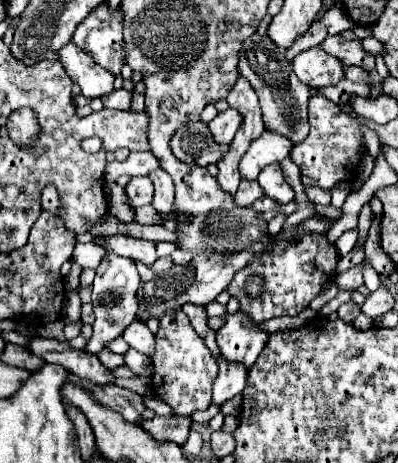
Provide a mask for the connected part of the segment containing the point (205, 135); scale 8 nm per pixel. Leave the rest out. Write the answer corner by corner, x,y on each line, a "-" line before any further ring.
195,122
187,124
187,128
179,128
171,140
173,154
187,164
197,164
197,166
207,166
207,164
217,164
219,156
227,152
221,144
215,144
211,140
211,132
207,132
207,124

